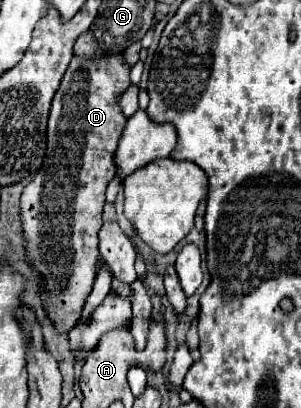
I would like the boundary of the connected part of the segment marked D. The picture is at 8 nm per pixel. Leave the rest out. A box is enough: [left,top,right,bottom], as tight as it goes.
[21,54,129,334]

